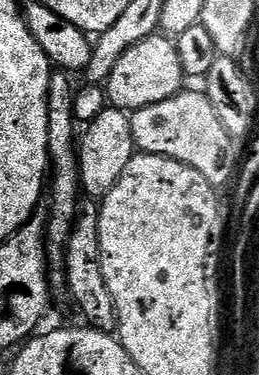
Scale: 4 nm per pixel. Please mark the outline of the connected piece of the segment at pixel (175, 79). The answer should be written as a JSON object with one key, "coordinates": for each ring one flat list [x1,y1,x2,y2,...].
{"coordinates":[[155,33,144,41,132,45,116,61,110,70,110,77,104,84,109,106,119,107,121,111,133,113,153,103,168,101,168,97,183,90,184,76,180,65,180,53,177,42,162,33]]}

